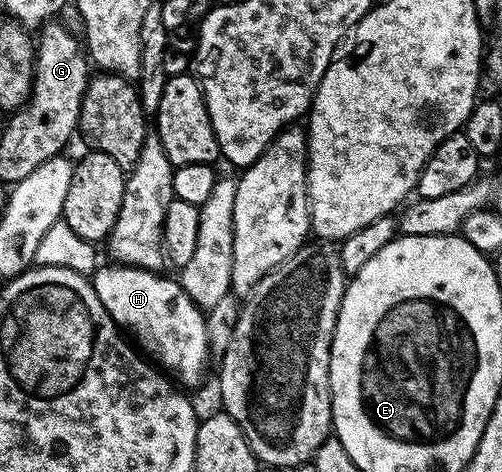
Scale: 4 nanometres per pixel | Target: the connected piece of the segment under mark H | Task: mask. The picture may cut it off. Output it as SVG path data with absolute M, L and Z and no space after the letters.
M109 264L99 266L92 274L94 290L106 313L137 342L151 362L157 363L167 374L175 373L186 385L196 384L206 369L208 358L208 328L202 318L205 317L203 310L177 280L158 277L162 275L148 269Z

